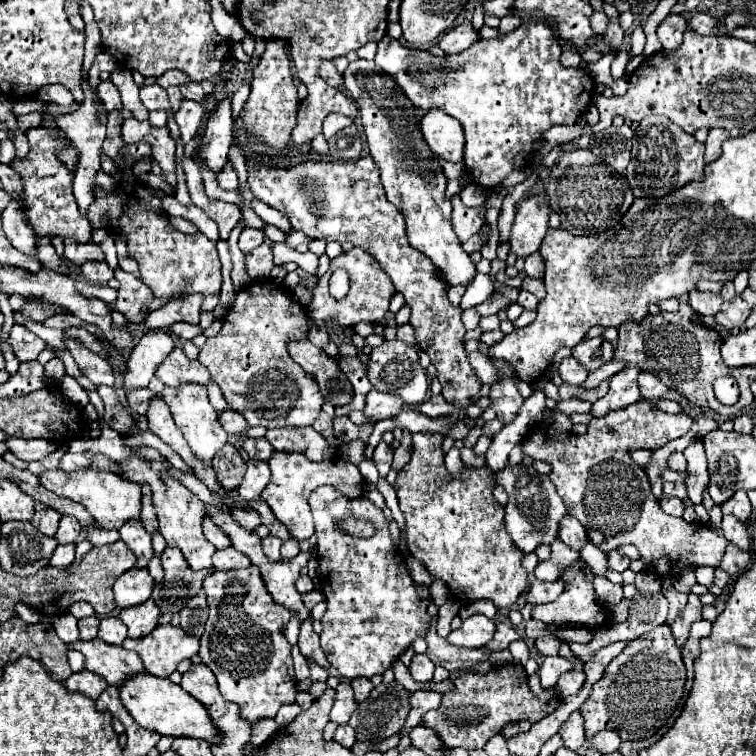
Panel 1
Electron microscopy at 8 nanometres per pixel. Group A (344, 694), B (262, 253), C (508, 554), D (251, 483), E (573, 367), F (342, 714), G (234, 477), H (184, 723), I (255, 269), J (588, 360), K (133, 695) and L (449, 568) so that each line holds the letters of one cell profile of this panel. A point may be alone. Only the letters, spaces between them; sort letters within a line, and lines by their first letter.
A F
B I
C L
D
E
G
H K
J

